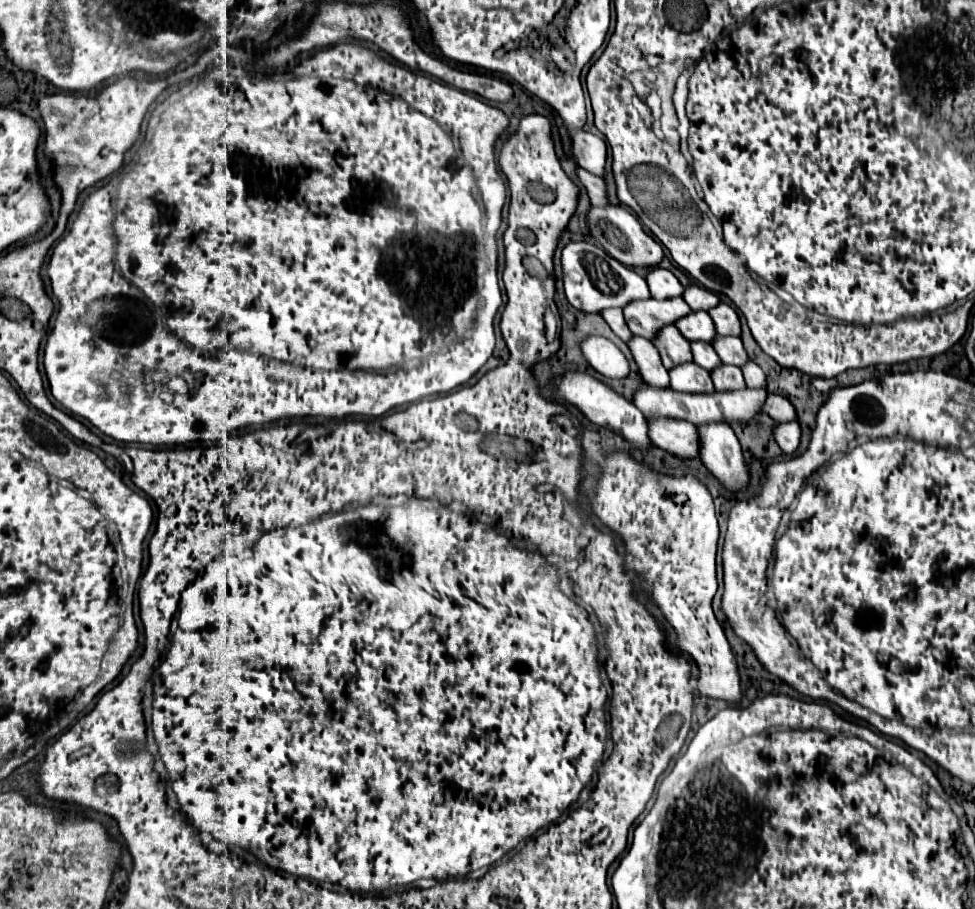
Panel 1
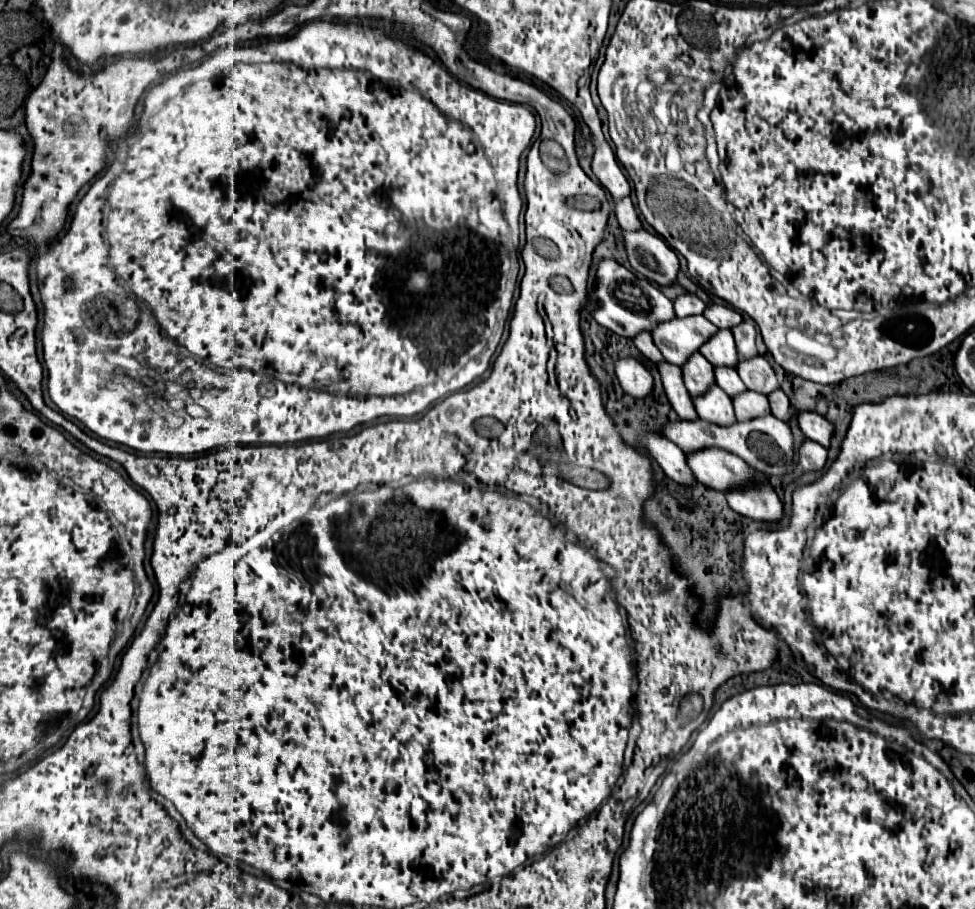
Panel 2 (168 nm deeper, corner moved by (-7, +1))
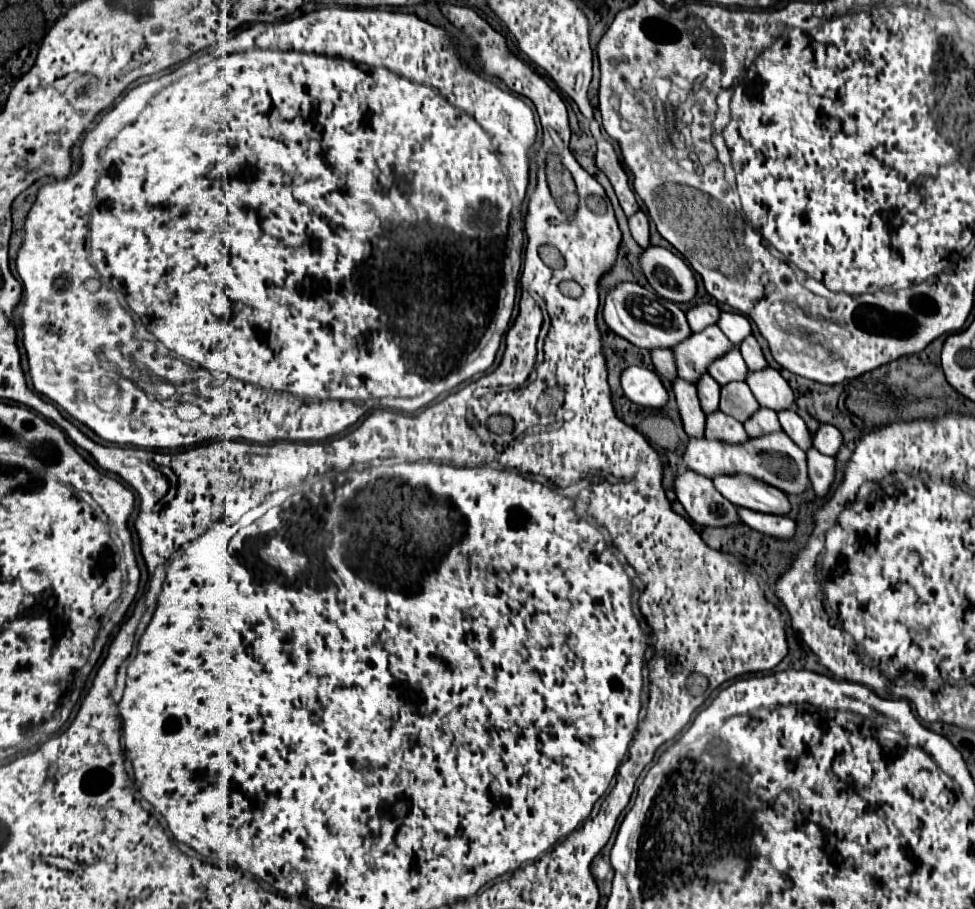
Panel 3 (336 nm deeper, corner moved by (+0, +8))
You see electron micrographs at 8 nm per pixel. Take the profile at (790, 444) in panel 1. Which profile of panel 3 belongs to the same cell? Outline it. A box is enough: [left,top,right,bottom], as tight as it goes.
[806,447,834,497]

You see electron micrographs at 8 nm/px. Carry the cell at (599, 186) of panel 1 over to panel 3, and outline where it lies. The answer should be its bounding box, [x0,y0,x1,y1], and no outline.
[628,211,650,247]

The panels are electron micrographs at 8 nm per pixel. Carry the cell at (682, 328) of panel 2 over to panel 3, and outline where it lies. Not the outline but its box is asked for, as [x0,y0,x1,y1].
[672,325,732,383]

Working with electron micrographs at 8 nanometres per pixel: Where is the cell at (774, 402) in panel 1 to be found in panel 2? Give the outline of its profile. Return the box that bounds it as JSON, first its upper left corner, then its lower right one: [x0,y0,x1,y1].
[797,412,835,448]

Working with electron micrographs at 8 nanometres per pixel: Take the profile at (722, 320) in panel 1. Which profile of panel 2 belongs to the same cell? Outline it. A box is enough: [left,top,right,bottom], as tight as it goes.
[731,322,757,358]

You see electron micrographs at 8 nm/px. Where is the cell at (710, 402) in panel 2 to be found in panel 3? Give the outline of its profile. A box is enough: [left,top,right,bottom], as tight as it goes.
[704,409,748,443]

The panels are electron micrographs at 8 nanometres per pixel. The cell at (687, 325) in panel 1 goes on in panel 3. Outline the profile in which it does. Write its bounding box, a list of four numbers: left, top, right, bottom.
[708,345,748,385]

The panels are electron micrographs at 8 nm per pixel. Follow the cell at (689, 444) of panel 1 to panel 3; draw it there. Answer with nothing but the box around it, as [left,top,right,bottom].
[712,473,790,515]

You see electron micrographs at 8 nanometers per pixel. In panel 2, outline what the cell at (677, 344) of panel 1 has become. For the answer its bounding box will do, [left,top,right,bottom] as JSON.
[683,354,715,396]

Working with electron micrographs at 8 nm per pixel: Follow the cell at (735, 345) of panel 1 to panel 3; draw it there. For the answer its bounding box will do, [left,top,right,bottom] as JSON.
[746,367,794,411]

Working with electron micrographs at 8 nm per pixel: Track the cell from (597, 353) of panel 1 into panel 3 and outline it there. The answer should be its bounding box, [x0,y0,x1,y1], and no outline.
[620,365,668,407]

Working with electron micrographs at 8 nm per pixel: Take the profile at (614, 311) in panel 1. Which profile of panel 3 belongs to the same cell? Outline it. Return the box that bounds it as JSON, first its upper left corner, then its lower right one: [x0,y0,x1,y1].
[650,347,676,381]

